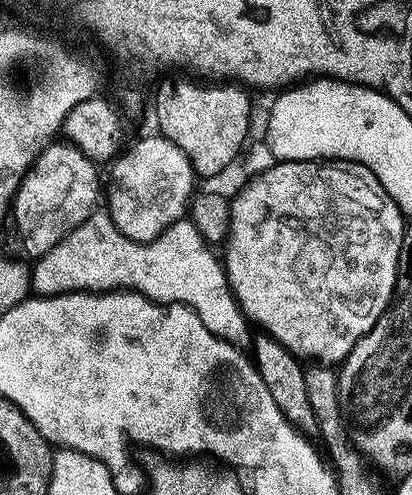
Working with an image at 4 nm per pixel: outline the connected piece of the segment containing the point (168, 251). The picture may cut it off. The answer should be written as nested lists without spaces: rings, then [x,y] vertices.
[[[97,211],[86,223],[77,228],[49,253],[40,258],[32,270],[32,290],[42,297],[57,297],[65,293],[76,292],[114,292],[132,291],[142,293],[151,301],[160,303],[184,303],[193,308],[205,327],[213,334],[230,341],[241,341],[249,328],[243,310],[237,304],[231,288],[227,271],[222,260],[213,253],[210,244],[183,245],[183,237],[191,237],[191,233],[199,233],[198,227],[191,219],[178,221],[157,240],[139,243],[129,239],[112,221],[108,212]]]

